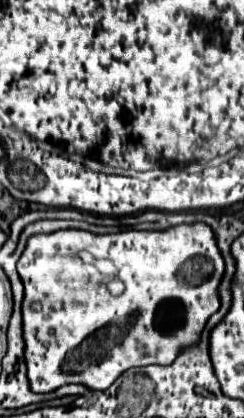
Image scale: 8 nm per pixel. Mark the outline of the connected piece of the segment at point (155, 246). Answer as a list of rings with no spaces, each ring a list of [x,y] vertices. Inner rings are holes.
[[[202,221],[162,231],[94,235],[90,231],[66,229],[32,235],[16,265],[24,283],[22,339],[26,341],[24,357],[30,389],[34,393],[52,393],[68,383],[80,383],[90,391],[104,391],[130,367],[172,365],[182,347],[200,341],[206,321],[220,309],[218,285],[224,277],[224,267],[224,257],[214,241],[214,231]],[[86,253],[96,261],[110,259],[116,271],[108,273],[108,279],[100,279],[102,283],[96,279],[90,283],[74,281],[70,271],[62,269],[64,259],[80,259]],[[114,277],[124,283],[120,295],[108,291],[108,281]]]

